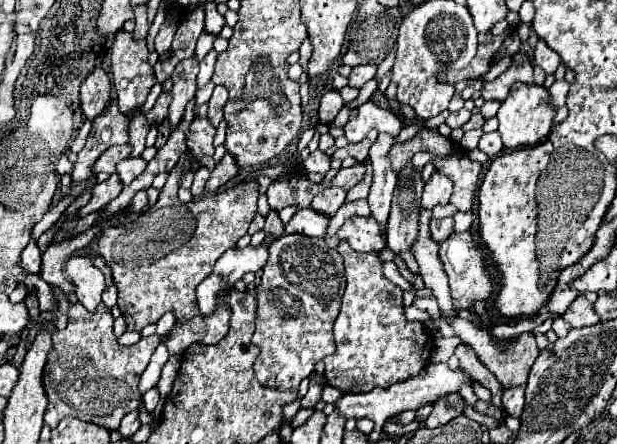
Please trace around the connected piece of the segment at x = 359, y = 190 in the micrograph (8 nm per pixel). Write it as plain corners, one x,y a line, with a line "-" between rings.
369,158
364,161
364,165
366,167
364,179
347,192
346,201
355,201
368,197
373,177
372,165

